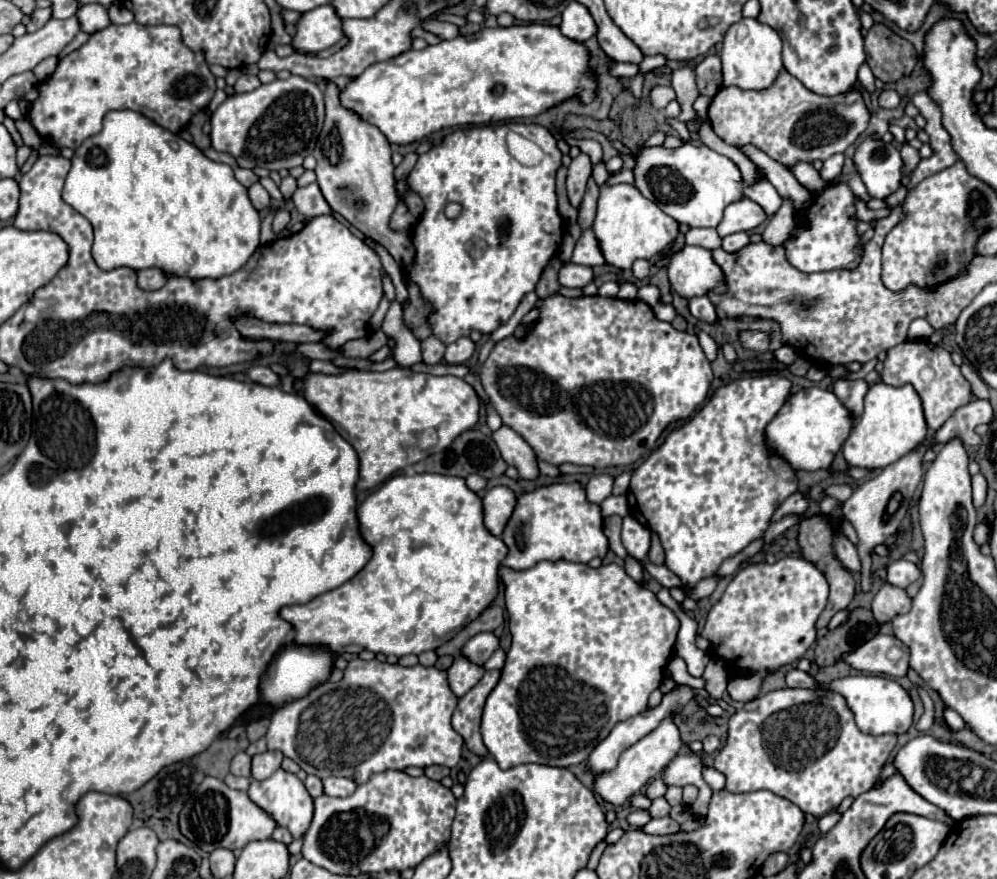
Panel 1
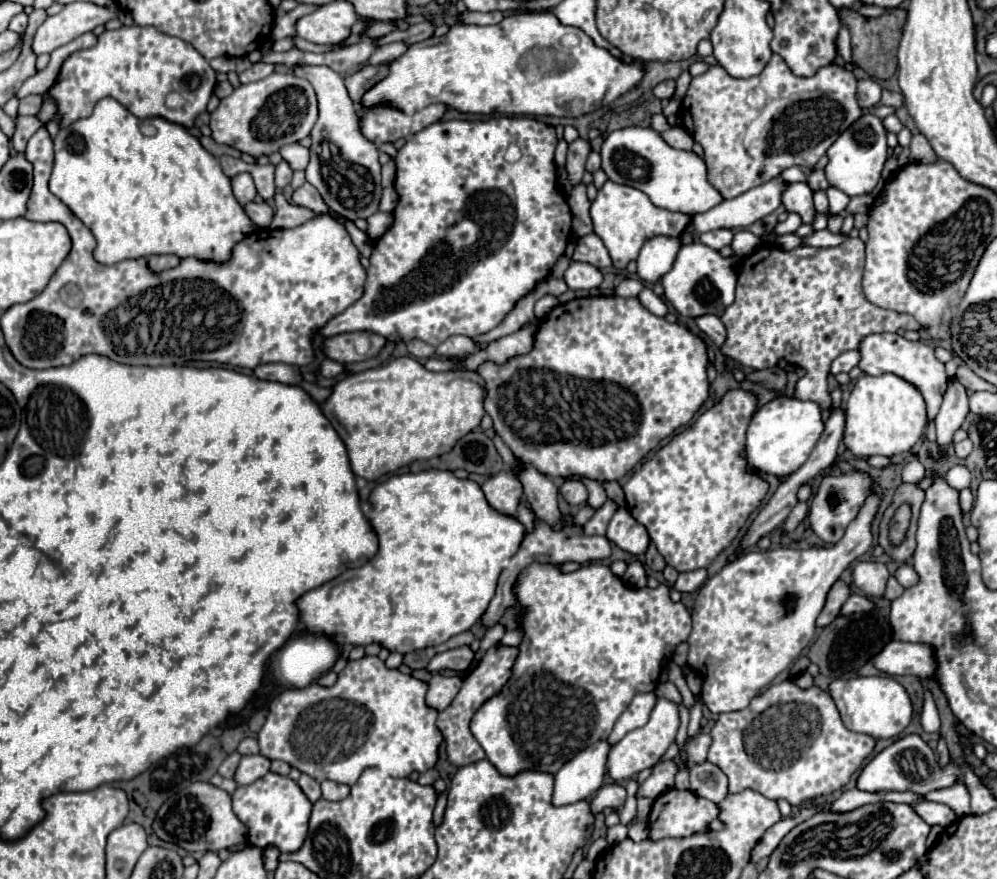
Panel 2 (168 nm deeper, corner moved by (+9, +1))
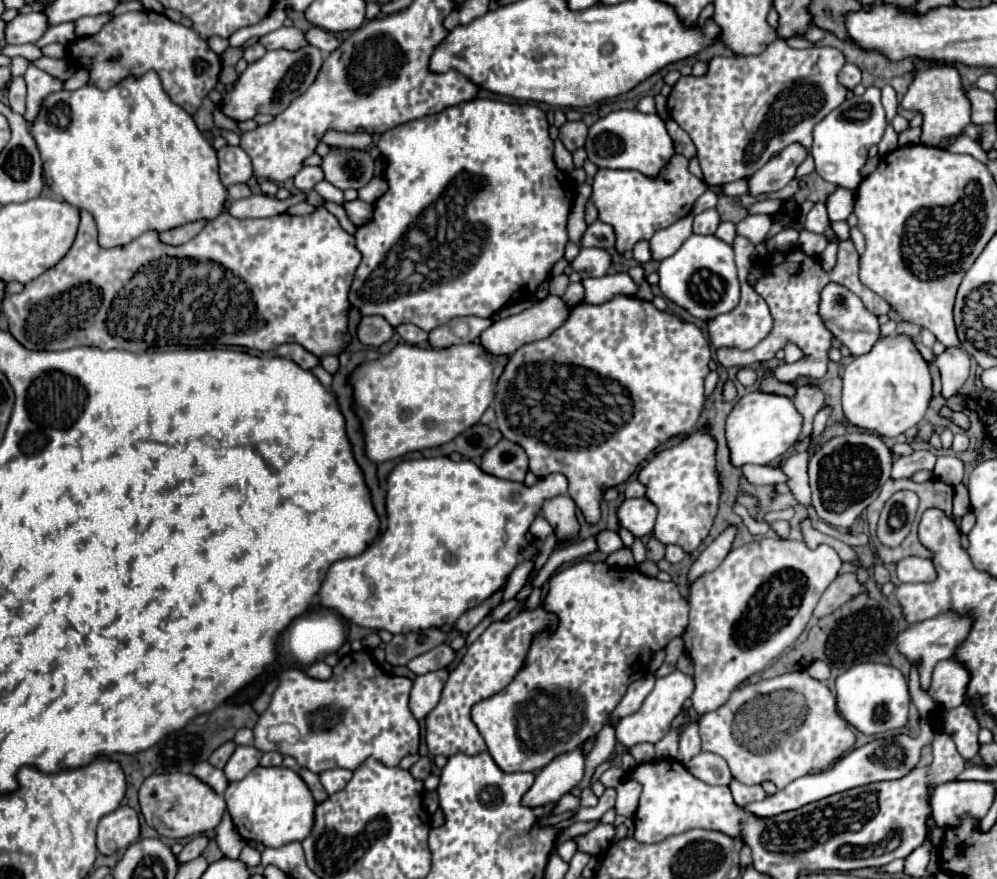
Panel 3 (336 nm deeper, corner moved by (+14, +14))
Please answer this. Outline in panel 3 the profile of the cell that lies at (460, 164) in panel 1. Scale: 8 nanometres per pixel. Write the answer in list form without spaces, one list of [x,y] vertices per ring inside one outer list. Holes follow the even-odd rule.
[[[473,99],[473,101],[447,107],[441,113],[403,123],[383,133],[377,147],[387,165],[385,179],[389,183],[389,189],[385,197],[381,197],[381,201],[375,203],[373,221],[369,225],[357,227],[355,231],[357,249],[363,253],[363,261],[357,267],[359,271],[355,271],[355,279],[349,291],[351,307],[359,309],[361,315],[381,315],[389,321],[391,327],[397,327],[401,323],[413,323],[429,333],[435,327],[451,321],[453,317],[465,317],[465,315],[493,317],[505,305],[519,301],[519,299],[533,297],[537,285],[549,279],[553,263],[563,257],[565,243],[569,241],[567,215],[571,211],[573,193],[575,193],[573,179],[567,173],[559,171],[553,163],[553,141],[547,129],[549,129],[547,115],[537,105],[503,103],[503,101],[493,101],[493,99]]]

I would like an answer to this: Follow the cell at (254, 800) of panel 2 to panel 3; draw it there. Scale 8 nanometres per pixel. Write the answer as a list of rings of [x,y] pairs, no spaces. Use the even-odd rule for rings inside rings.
[[[257,767],[253,769],[245,779],[229,783],[225,791],[225,801],[229,815],[233,819],[233,825],[241,833],[245,841],[261,841],[267,847],[283,847],[291,841],[303,841],[309,835],[309,829],[313,827],[313,809],[315,809],[315,799],[309,793],[309,787],[301,777],[287,767]]]

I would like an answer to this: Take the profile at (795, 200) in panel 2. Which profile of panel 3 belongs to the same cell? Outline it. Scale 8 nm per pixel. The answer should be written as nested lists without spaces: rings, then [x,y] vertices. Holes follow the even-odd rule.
[[[815,203],[813,209],[807,213],[805,229],[813,231],[813,233],[825,233],[829,239],[835,239],[835,233],[829,227],[829,217],[825,213],[825,205],[823,203]]]

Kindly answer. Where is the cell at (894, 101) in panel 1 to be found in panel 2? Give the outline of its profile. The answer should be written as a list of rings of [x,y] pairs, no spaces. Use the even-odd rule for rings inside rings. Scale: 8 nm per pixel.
[[[858,80],[858,90],[856,90],[856,100],[862,108],[872,108],[882,96],[882,88],[876,80]]]

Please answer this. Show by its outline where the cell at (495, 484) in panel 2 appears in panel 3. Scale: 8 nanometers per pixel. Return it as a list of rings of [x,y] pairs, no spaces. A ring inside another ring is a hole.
[[[501,439],[493,449],[487,449],[481,461],[481,469],[485,473],[517,483],[525,479],[527,467],[529,465],[527,465],[525,451],[519,445],[513,445],[511,441],[505,439]]]

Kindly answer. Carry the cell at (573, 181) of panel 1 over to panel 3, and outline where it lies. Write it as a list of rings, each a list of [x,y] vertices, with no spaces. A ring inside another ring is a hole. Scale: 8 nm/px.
[[[567,121],[561,129],[559,129],[559,139],[563,141],[567,151],[575,151],[581,149],[587,141],[587,125],[583,121]]]

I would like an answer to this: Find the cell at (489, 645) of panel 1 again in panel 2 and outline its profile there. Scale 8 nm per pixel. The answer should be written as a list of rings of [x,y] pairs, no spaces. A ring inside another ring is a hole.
[[[468,646],[456,648],[456,650],[448,650],[442,654],[436,654],[430,664],[426,666],[428,672],[436,674],[440,670],[456,670],[456,672],[466,672],[472,666],[474,660],[474,652]]]

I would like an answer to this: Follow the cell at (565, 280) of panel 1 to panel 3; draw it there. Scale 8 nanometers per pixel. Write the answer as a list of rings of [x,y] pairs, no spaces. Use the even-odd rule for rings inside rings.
[[[581,249],[579,255],[571,261],[571,269],[577,271],[583,279],[601,277],[611,265],[611,255],[605,249]]]

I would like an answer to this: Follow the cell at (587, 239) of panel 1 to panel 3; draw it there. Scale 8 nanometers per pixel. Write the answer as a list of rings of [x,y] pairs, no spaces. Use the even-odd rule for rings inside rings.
[[[595,221],[587,227],[581,239],[581,247],[599,247],[605,251],[611,251],[615,245],[615,235],[613,229],[601,221]]]

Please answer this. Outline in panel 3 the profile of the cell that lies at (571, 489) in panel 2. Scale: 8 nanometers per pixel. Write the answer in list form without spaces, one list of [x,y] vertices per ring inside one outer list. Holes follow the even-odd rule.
[[[449,457],[401,461],[387,475],[387,529],[361,555],[335,561],[319,589],[319,603],[337,611],[343,619],[367,629],[385,629],[393,635],[453,625],[467,609],[493,595],[519,563],[519,549],[541,503],[567,493],[567,477],[551,473],[533,487],[497,479],[483,473],[473,461],[451,461]]]

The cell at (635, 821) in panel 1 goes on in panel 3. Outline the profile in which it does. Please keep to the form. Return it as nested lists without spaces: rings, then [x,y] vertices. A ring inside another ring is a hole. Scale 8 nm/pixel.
[[[573,789],[571,793],[577,793],[581,797],[581,807],[595,807],[597,805],[597,797],[593,795],[591,789]]]

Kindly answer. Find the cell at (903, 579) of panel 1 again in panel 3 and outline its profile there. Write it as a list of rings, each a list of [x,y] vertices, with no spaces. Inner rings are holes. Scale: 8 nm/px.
[[[905,557],[897,563],[897,579],[901,583],[919,583],[933,581],[935,569],[929,559],[923,557]]]

